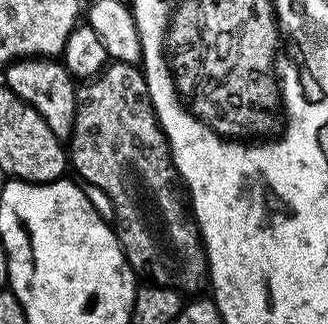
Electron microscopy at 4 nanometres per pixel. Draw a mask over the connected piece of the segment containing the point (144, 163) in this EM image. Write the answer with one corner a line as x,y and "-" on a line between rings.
109,61
96,77
87,79
77,89
76,115
70,139
70,166
81,174
84,182
98,184
98,188
110,196
114,204
114,229
120,247
137,275
144,277
145,274
149,283
169,286
188,296
200,292
195,290
203,286
205,289
208,257
204,251
204,240
200,237
190,203
178,181
168,141
156,118
144,72
139,65

